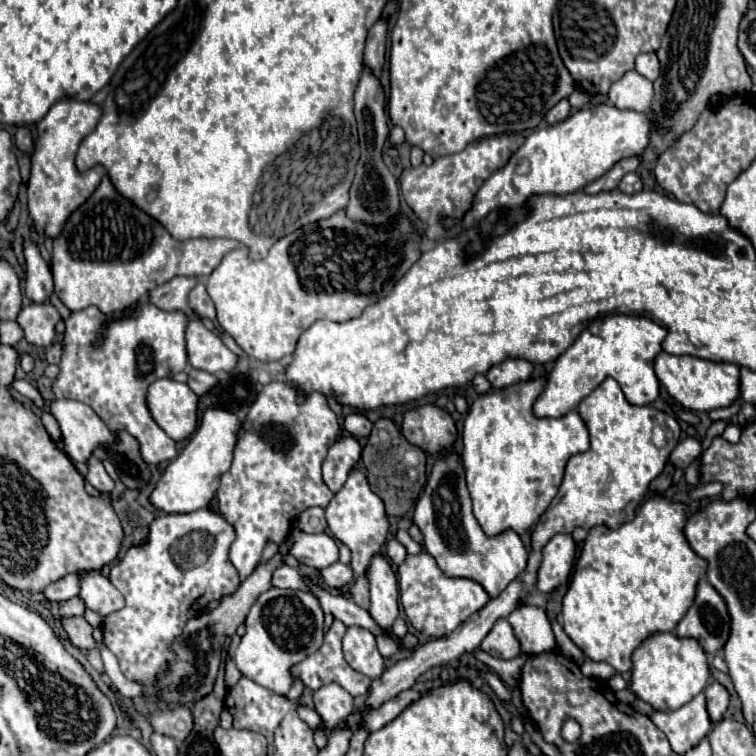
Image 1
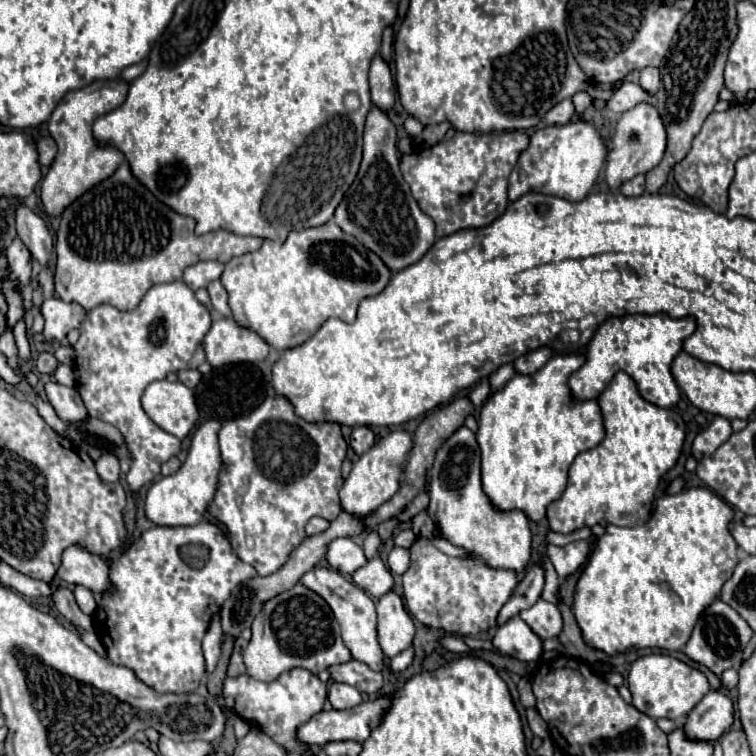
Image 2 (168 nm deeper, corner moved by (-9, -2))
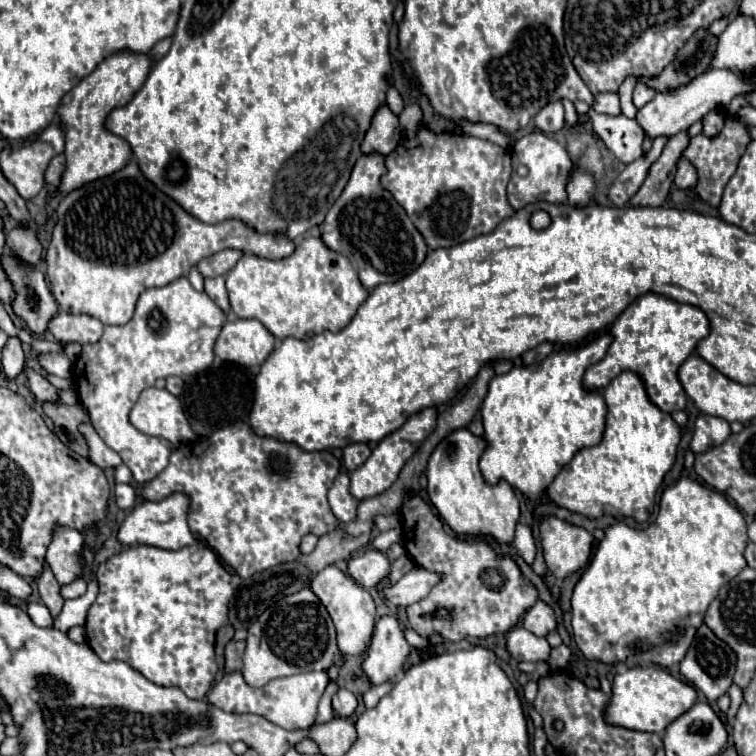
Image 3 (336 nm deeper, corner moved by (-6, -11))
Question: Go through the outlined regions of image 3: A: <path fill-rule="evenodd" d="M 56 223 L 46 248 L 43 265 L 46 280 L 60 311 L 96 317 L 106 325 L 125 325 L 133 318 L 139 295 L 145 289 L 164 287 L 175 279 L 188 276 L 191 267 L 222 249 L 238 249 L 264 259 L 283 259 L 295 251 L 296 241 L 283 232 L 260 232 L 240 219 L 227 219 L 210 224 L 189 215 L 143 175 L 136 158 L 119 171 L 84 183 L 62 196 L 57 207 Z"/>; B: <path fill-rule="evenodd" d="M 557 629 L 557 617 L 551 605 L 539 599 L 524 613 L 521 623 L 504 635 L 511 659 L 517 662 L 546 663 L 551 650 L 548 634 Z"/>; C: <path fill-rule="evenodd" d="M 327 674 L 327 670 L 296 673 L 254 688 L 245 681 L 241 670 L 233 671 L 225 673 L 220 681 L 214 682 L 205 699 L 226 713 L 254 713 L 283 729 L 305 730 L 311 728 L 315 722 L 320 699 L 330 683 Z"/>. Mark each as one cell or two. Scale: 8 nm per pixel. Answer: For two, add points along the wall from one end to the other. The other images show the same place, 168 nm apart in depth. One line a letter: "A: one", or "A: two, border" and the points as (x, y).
A: one
B: two, border (521, 623), (530, 632), (546, 637)
C: one

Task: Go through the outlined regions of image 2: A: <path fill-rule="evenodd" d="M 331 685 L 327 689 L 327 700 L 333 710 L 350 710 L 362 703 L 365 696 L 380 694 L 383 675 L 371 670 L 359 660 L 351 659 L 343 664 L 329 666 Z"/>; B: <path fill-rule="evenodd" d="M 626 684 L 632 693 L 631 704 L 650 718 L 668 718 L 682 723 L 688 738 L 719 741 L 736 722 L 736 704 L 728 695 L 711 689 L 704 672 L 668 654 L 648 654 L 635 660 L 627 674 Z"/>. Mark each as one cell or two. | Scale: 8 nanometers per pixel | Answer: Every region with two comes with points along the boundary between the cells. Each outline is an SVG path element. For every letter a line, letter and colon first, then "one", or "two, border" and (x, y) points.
A: two, border (331, 683), (334, 681), (348, 683), (353, 685), (364, 696)
B: two, border (711, 689), (684, 717), (683, 722)

